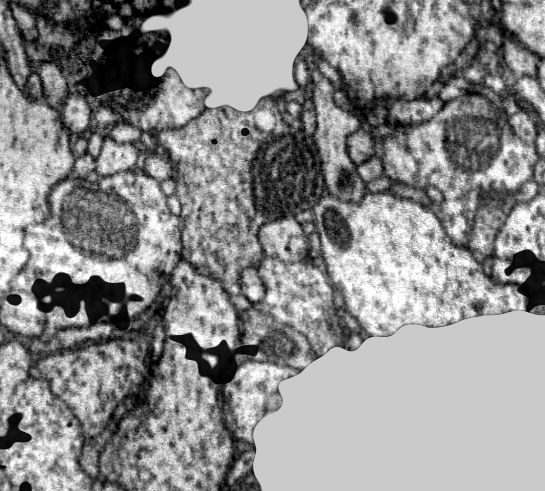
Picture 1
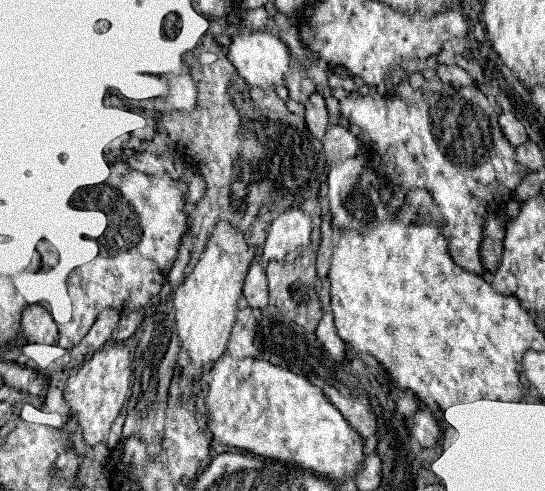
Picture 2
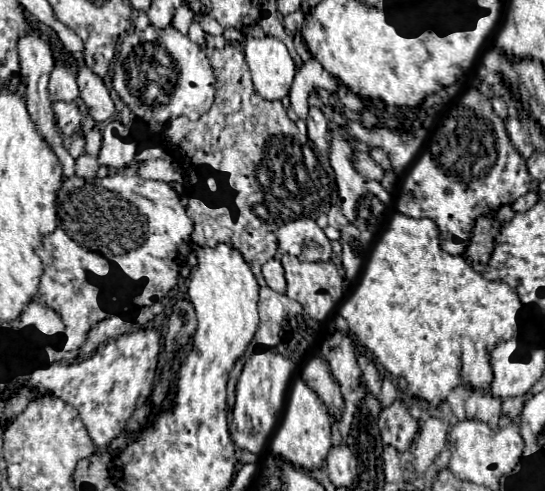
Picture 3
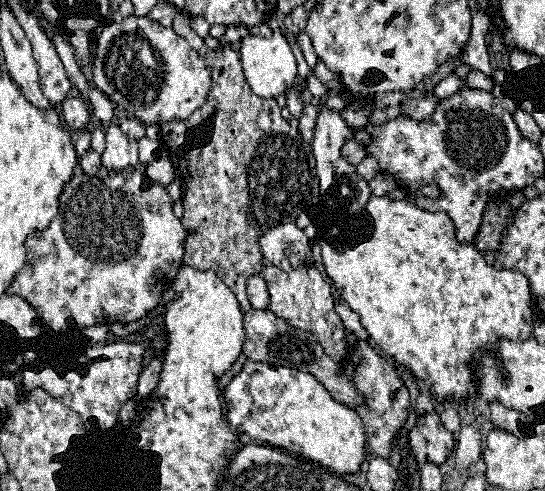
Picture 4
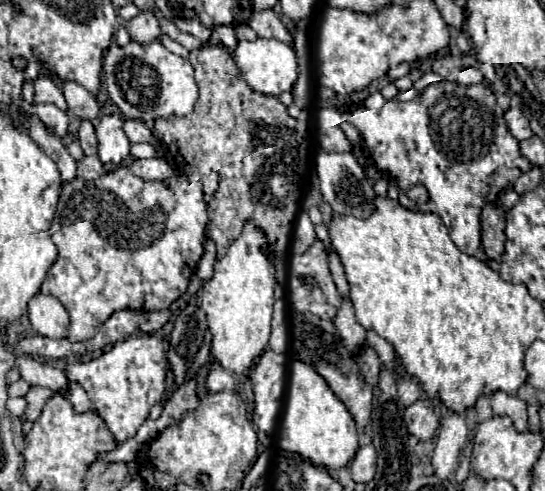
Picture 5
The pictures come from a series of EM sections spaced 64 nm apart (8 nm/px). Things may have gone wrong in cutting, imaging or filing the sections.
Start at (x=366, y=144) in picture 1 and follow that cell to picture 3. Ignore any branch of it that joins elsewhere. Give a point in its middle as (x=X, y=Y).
(x=369, y=169)

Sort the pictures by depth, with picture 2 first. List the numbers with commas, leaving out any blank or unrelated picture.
2, 5, 3, 4, 1

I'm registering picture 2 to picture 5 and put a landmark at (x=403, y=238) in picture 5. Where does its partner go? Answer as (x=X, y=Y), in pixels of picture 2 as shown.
(x=395, y=249)

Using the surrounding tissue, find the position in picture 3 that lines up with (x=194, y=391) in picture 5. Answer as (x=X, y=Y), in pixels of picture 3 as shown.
(x=177, y=392)

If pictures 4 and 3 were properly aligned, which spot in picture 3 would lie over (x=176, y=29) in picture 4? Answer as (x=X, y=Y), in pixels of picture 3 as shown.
(x=192, y=36)

